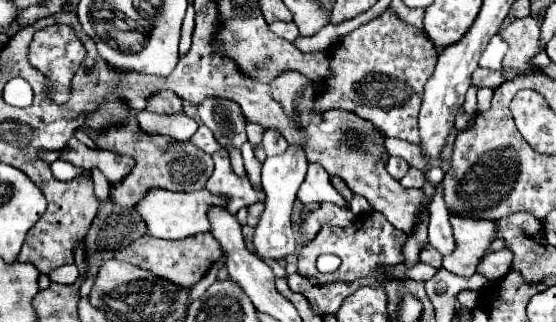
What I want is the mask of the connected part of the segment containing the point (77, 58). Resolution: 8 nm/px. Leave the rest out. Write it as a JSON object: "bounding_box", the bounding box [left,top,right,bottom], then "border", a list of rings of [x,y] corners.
{"bounding_box":[28,26,86,104],"border":[[[48,26],[48,28],[38,30],[34,34],[34,38],[30,42],[30,48],[28,48],[28,60],[38,72],[42,72],[50,80],[48,92],[50,92],[50,98],[56,104],[68,102],[72,76],[78,70],[78,66],[82,64],[84,54],[86,54],[86,50],[84,50],[82,42],[76,38],[76,34],[70,26]]]}

